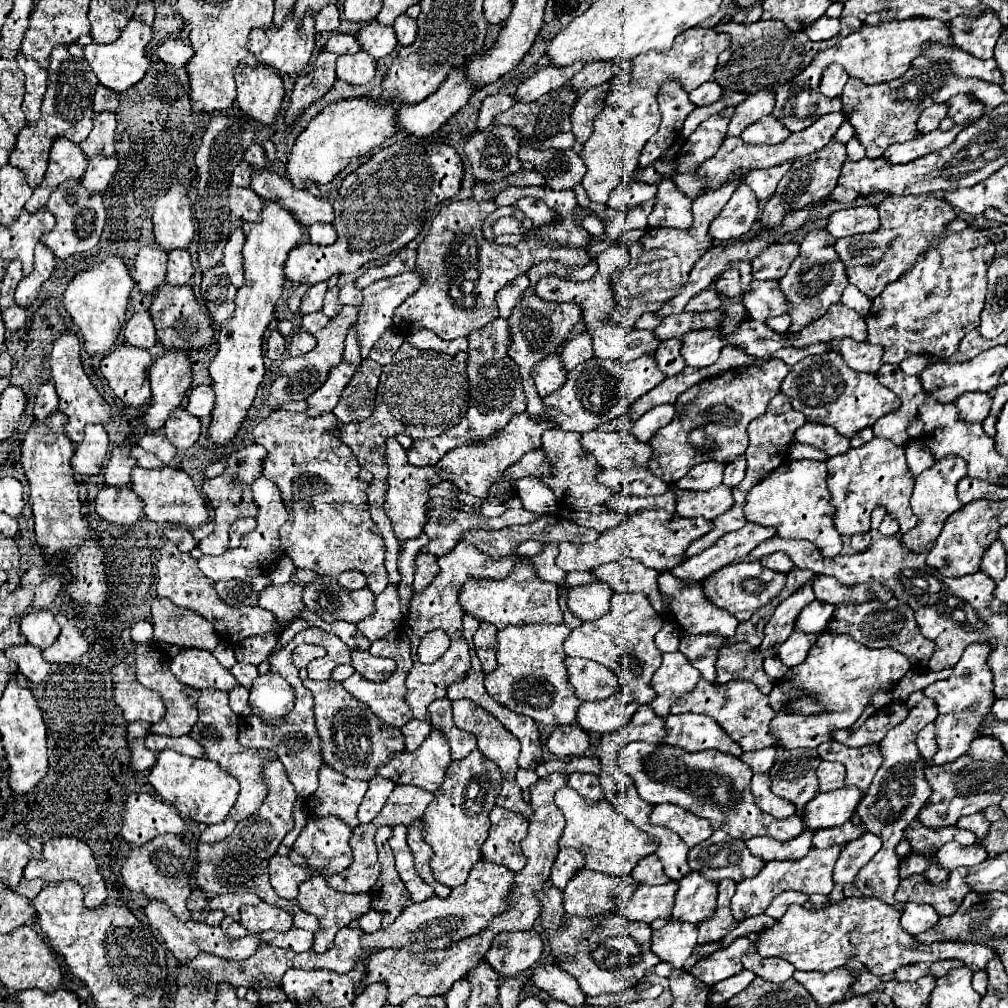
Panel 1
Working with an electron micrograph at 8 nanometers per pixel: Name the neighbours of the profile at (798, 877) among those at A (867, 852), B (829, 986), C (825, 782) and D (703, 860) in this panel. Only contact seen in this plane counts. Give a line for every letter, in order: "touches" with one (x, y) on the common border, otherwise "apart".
A: touches (834, 864)
B: apart
C: apart
D: touches (751, 877)

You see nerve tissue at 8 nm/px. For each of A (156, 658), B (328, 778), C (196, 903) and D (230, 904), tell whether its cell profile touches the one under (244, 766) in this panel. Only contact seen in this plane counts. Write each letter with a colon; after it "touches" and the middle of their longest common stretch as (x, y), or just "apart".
A: touches (197, 712)
B: apart
C: apart
D: apart

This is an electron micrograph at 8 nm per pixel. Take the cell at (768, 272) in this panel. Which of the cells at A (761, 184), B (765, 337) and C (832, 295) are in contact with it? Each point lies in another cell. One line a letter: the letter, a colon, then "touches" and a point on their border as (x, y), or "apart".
A: apart
B: apart
C: touches (791, 263)

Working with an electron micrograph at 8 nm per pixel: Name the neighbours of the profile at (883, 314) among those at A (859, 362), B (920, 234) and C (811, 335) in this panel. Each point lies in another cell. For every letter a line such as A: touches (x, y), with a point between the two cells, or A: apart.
A: touches (881, 348)
B: touches (912, 264)
C: touches (867, 329)

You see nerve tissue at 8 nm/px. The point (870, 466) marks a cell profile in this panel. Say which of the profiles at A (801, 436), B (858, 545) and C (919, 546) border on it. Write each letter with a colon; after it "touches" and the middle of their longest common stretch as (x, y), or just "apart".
A: touches (841, 453)
B: touches (859, 533)
C: touches (911, 509)

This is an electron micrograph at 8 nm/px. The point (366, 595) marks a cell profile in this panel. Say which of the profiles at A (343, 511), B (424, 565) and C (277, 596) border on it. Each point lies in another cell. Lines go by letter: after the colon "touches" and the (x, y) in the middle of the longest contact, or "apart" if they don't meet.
A: touches (327, 576)
B: apart
C: touches (303, 592)

